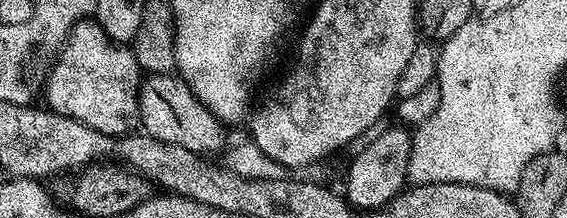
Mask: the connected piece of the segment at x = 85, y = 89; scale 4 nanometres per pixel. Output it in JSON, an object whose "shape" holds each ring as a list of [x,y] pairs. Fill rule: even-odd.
{"shape":[[[85,20],[72,27],[56,60],[48,74],[47,109],[113,136],[127,135],[140,126],[142,71],[127,45],[111,42],[95,21]]]}

